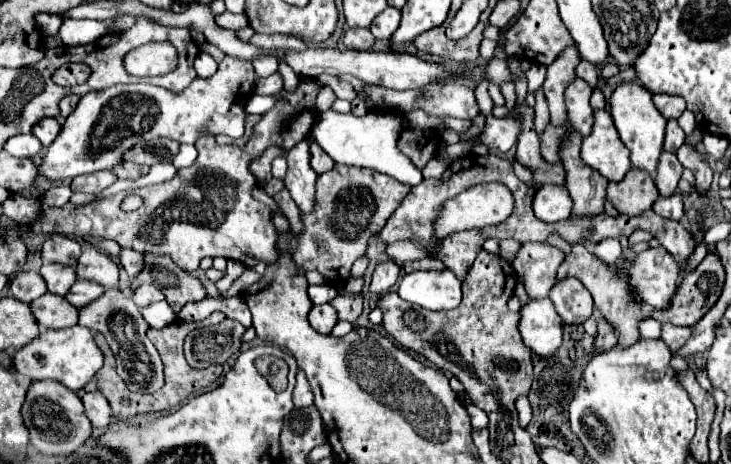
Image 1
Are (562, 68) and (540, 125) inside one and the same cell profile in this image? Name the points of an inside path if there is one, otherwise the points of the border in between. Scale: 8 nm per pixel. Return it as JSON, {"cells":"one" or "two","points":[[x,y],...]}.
{"cells":"two","points":[[542,87],[549,108],[550,128]]}

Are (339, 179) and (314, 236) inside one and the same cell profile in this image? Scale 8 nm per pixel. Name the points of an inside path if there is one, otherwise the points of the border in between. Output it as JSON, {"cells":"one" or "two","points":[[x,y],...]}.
{"cells":"one","points":[[327,207]]}

